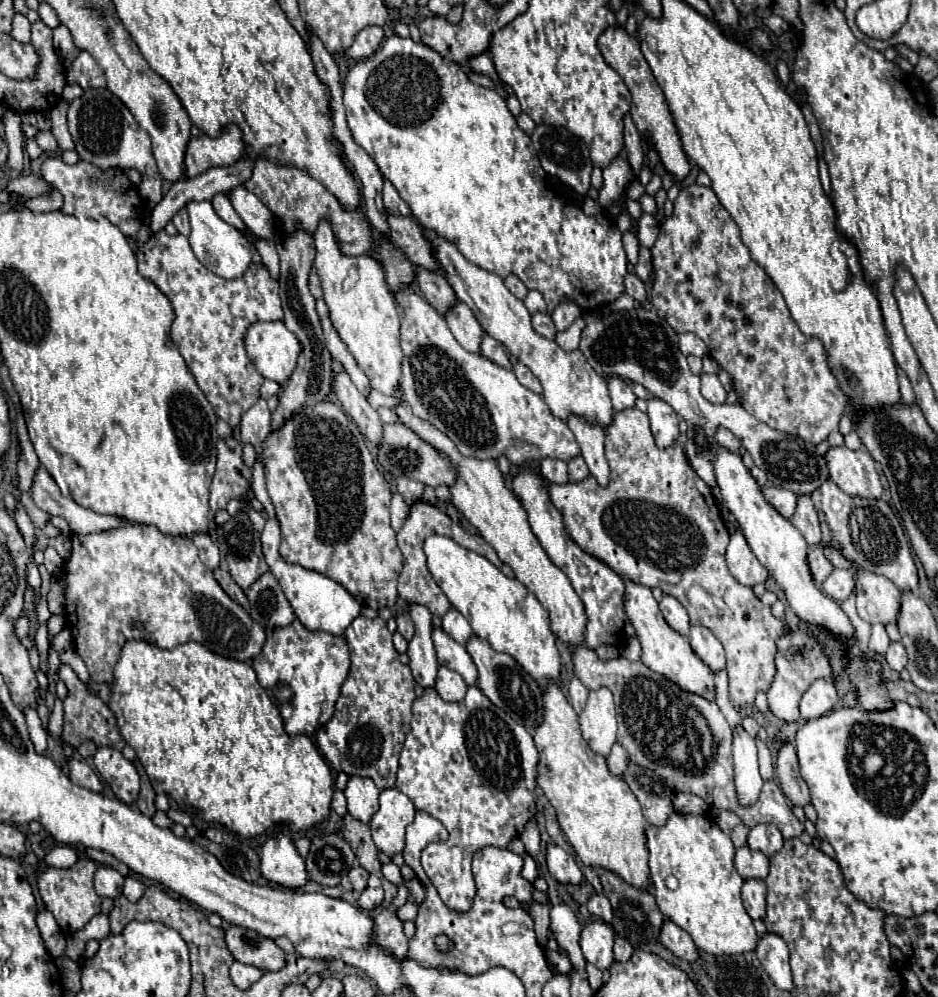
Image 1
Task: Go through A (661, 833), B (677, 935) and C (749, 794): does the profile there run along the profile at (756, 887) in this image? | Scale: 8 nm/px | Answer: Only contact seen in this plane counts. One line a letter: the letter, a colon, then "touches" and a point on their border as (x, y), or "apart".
A: touches (743, 904)
B: apart
C: apart

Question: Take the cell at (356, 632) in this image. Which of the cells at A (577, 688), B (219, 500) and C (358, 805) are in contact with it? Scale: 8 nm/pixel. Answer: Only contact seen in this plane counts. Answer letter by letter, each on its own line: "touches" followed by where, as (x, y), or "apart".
A: apart
B: apart
C: touches (370, 780)

